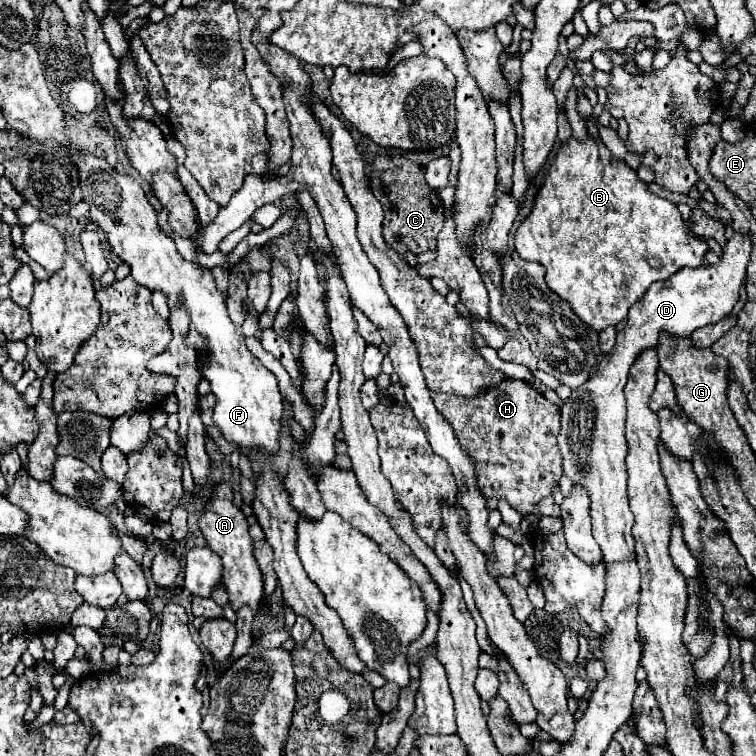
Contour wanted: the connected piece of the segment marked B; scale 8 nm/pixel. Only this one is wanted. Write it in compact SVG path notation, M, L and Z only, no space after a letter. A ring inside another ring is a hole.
M570 137L568 143L560 147L558 155L554 157L554 161L552 161L552 165L550 165L550 169L548 169L548 175L546 175L546 179L544 179L544 185L540 187L540 191L538 191L538 195L536 195L534 209L532 209L532 213L522 221L522 225L518 227L514 241L516 241L516 251L518 251L518 255L520 255L522 259L526 259L526 261L536 261L536 263L544 265L544 267L546 267L546 285L548 285L550 289L554 289L556 295L558 295L564 303L568 303L570 309L572 309L586 325L590 325L590 327L592 327L594 331L598 331L598 333L600 333L602 329L606 329L608 325L618 325L618 323L622 323L622 321L626 319L626 315L628 315L628 309L646 293L646 289L648 289L654 281L660 281L660 277L670 277L672 273L680 271L680 269L686 267L686 265L688 265L688 267L700 267L700 265L702 265L702 259L704 259L704 255L706 255L706 251L708 251L708 245L706 245L704 241L700 241L698 237L690 235L690 233L684 229L682 215L680 215L680 211L678 211L676 205L672 205L672 203L666 201L666 199L660 199L660 197L656 197L656 195L652 195L652 193L646 189L646 183L636 177L636 171L634 171L634 169L630 169L624 161L616 159L616 157L606 149L604 143L600 143L600 141L596 141L596 139L590 139L590 137L588 137L586 141L582 141L582 143Z

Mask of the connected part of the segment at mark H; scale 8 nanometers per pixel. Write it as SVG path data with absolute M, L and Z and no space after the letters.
M508 377L498 387L478 391L474 399L442 395L430 391L432 401L442 417L454 429L462 449L470 455L476 469L476 487L490 499L506 499L522 517L546 497L562 477L562 455L556 445L560 431L560 409L552 405L528 381Z

